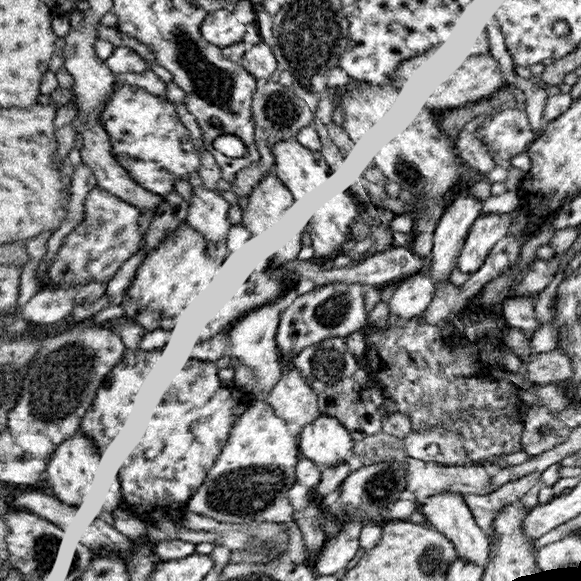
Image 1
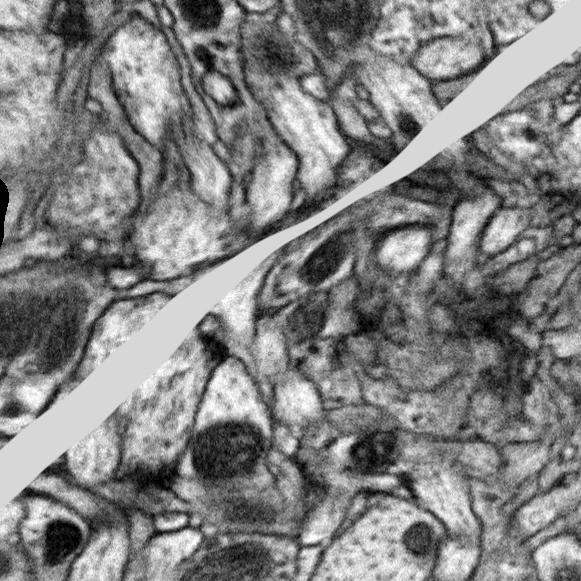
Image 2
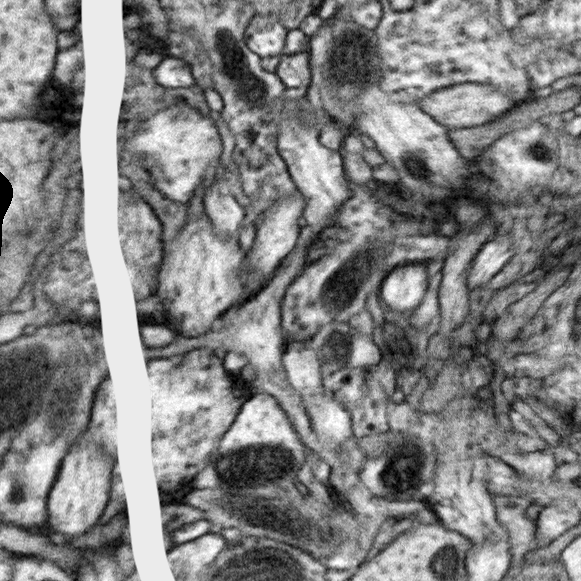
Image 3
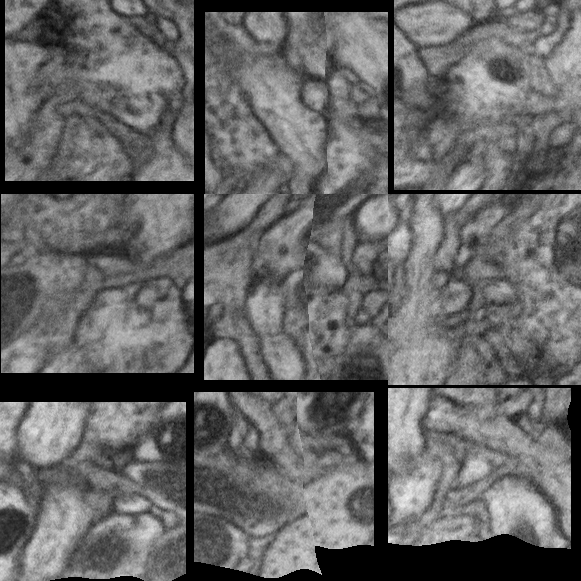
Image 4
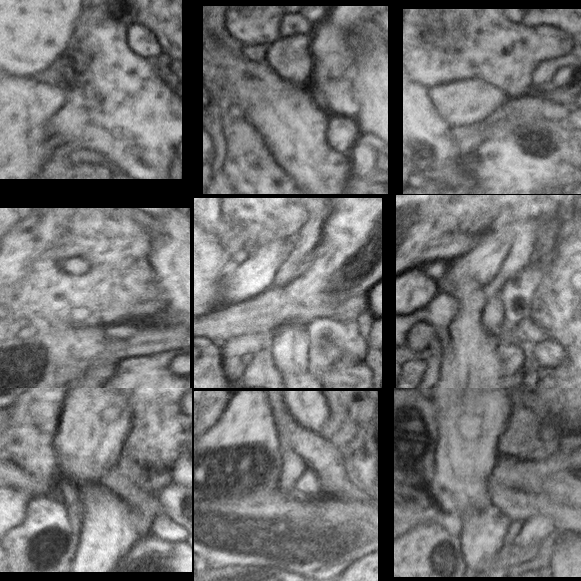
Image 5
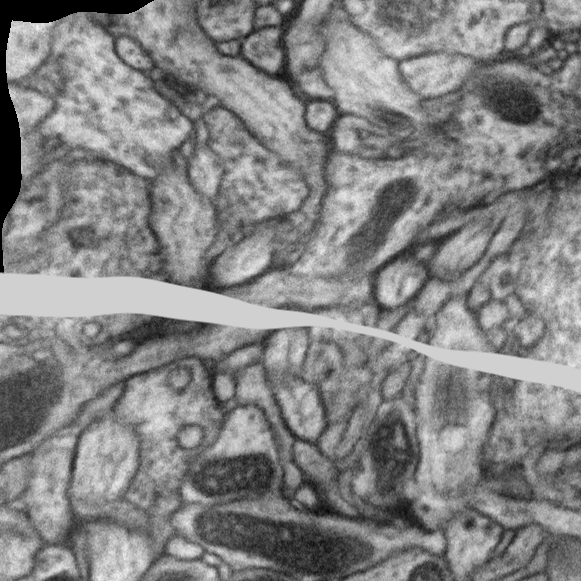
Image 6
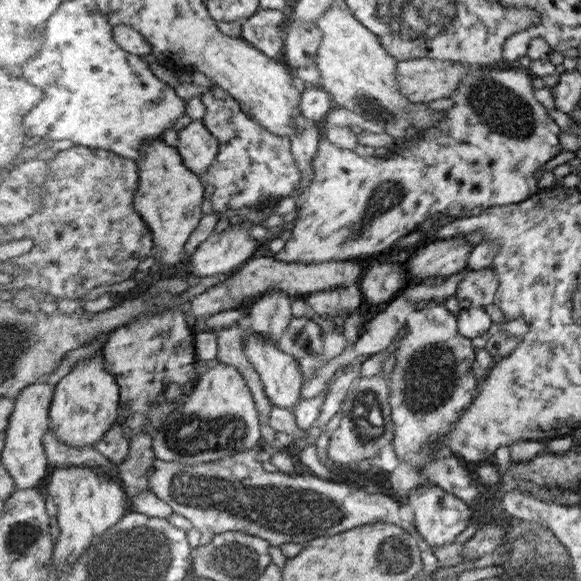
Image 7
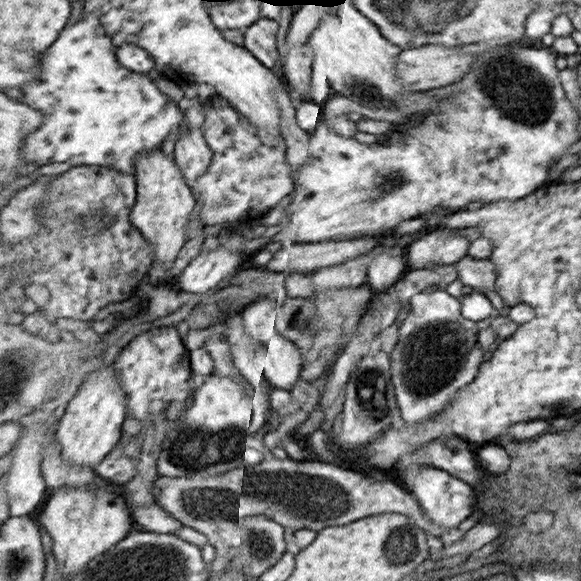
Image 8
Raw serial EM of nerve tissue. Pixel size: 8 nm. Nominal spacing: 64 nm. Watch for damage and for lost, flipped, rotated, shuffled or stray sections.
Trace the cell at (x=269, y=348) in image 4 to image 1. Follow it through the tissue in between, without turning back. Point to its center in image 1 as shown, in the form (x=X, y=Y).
(x=327, y=443)

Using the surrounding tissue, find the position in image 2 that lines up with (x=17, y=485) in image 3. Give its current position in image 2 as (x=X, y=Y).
(x=11, y=403)

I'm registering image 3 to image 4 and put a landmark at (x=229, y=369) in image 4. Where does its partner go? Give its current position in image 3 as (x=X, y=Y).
(x=269, y=421)

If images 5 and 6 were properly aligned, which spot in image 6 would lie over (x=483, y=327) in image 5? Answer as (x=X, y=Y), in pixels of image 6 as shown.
(x=468, y=311)

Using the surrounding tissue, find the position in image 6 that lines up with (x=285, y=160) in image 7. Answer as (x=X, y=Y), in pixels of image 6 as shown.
(x=294, y=175)

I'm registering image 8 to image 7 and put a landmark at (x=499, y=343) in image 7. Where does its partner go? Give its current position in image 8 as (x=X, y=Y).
(x=500, y=327)

